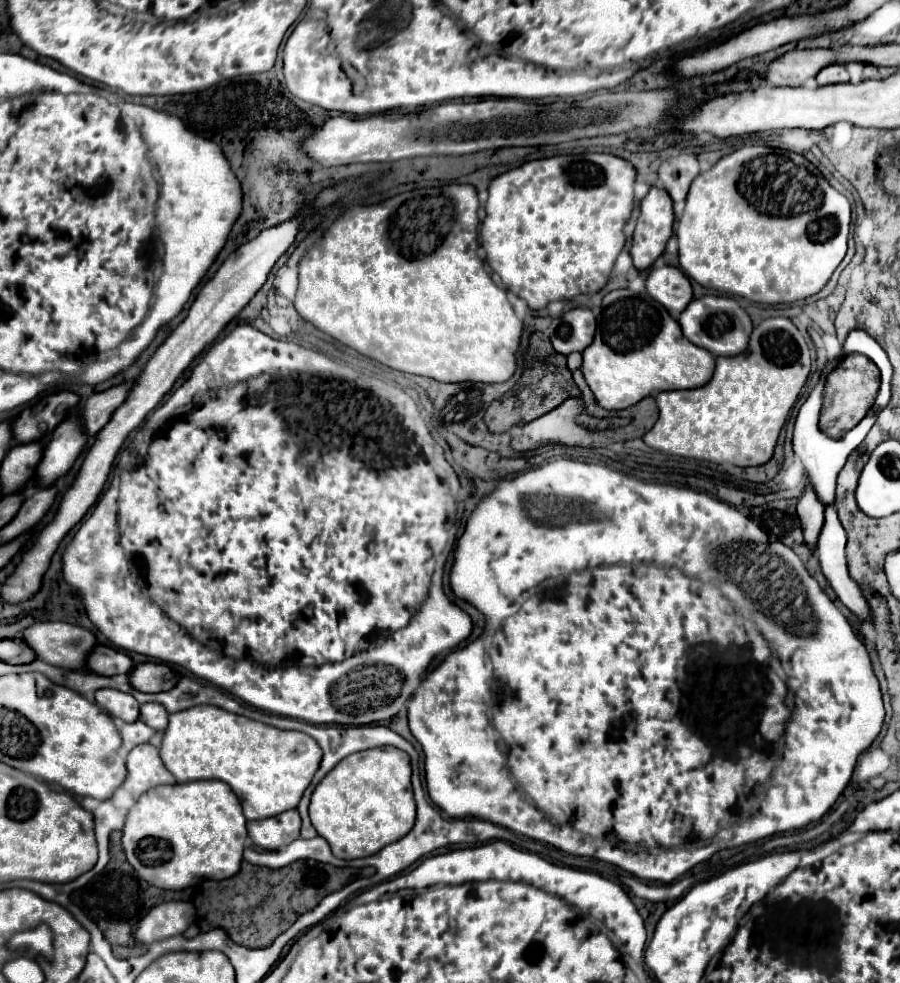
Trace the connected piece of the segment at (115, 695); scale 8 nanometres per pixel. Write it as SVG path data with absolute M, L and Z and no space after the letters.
M99 689L95 691L95 703L103 707L109 715L133 723L139 717L139 703L129 693L113 691L113 689Z

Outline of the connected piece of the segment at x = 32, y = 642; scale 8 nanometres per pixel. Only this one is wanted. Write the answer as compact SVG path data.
M63 621L35 623L21 631L21 639L33 649L35 659L63 669L83 669L85 653L97 643L91 631Z

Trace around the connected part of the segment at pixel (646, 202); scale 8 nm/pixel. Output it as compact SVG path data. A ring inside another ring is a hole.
M651 187L641 201L641 215L633 233L631 257L639 271L649 269L657 257L665 251L667 241L673 235L673 201L665 189Z

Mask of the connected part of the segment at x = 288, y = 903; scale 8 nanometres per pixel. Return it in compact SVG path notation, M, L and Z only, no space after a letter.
M243 861L237 875L223 881L205 881L199 887L197 923L201 931L209 931L213 927L225 929L239 945L251 949L267 947L277 935L287 931L301 913L311 911L325 895L345 887L357 877L357 873L359 871L351 867L339 869L315 861L295 861L281 869L255 867Z

